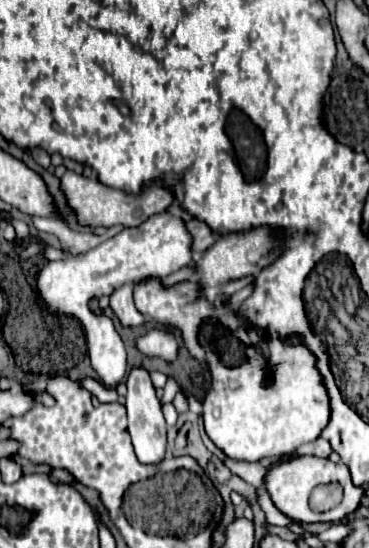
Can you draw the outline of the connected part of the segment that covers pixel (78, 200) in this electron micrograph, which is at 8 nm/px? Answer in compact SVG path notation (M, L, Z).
M67 170L63 174L61 186L63 186L63 192L67 196L69 206L77 212L79 222L89 224L89 226L115 226L115 224L139 226L149 216L153 216L155 212L167 210L175 202L173 190L169 186L163 186L163 184L149 184L143 188L143 192L129 194L125 190L109 188L109 186L101 184L97 178L85 178L83 174L77 174L73 170Z

